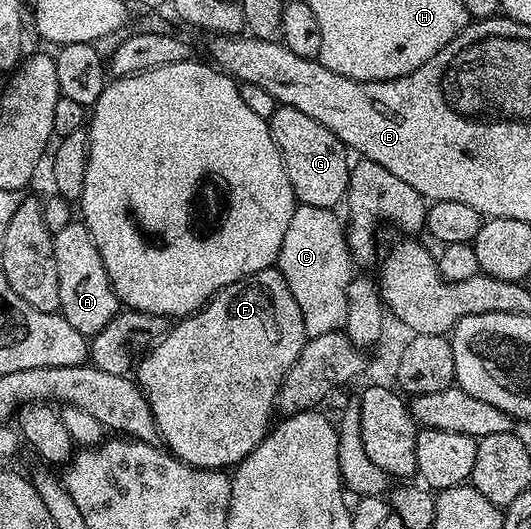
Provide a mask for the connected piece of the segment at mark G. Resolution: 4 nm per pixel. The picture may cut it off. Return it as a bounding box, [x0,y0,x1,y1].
[269,105,352,210]

